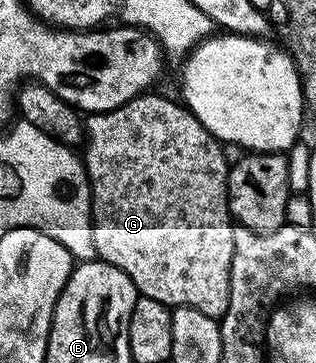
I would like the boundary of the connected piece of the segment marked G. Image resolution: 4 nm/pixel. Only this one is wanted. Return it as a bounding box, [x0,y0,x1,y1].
[81,91,235,319]

